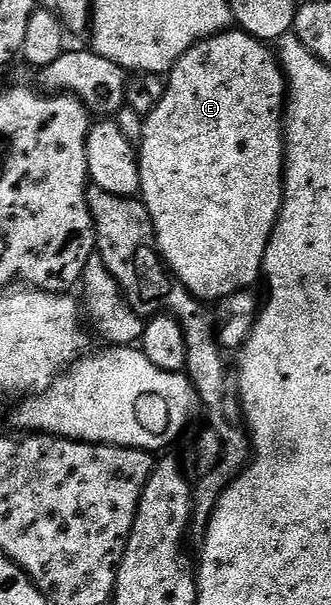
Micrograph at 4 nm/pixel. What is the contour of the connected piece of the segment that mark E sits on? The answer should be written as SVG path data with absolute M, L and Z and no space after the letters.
M231 28L222 34L214 34L213 37L207 38L204 42L198 42L193 48L189 48L189 52L185 52L185 56L181 56L181 60L177 60L177 64L166 75L166 86L164 95L161 100L151 110L150 114L144 117L143 120L143 137L137 143L137 153L139 155L139 194L141 201L147 205L147 211L151 217L151 223L155 229L155 239L159 245L159 253L162 254L164 262L167 263L167 269L174 274L191 295L202 300L207 304L218 303L219 299L227 298L230 294L236 294L238 290L251 290L254 287L254 282L260 281L263 273L263 261L265 260L265 248L271 239L273 228L279 219L279 213L283 207L283 167L285 165L285 99L287 97L287 79L283 72L283 67L279 65L279 59L276 51L272 49L266 41L259 41L253 35L249 35L246 31L240 28Z

